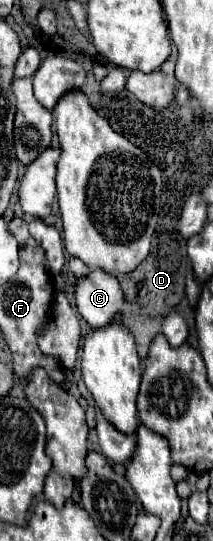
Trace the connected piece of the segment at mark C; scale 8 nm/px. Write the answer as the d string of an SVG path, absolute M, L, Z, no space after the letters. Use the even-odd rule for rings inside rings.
M99 268L85 276L73 276L71 286L77 312L91 328L107 326L123 308L123 290L117 278Z

